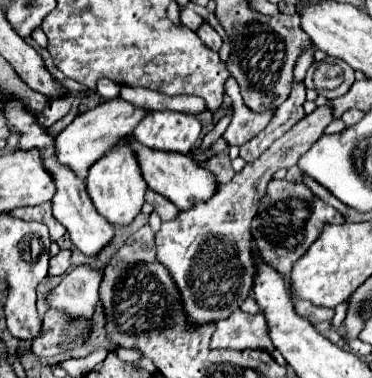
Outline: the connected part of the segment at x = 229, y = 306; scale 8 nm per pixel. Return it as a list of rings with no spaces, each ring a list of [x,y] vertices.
[[[330,102],[318,106],[278,138],[258,160],[246,164],[232,182],[220,184],[214,198],[180,212],[174,222],[162,222],[162,228],[156,234],[158,260],[170,270],[174,282],[178,282],[186,314],[190,314],[192,322],[218,322],[230,316],[248,298],[254,276],[250,222],[258,212],[266,186],[276,170],[292,168],[298,162],[298,158],[324,134],[324,128],[332,118],[334,110]]]

